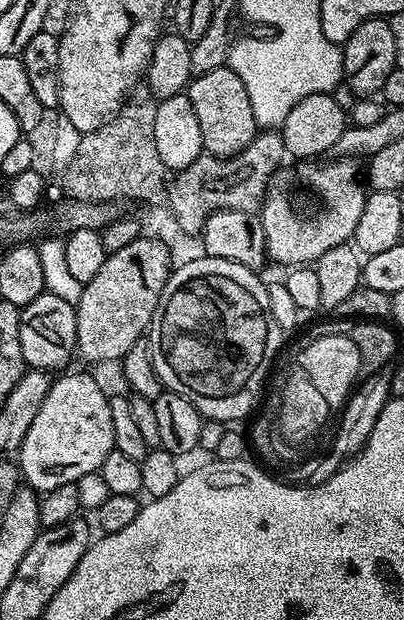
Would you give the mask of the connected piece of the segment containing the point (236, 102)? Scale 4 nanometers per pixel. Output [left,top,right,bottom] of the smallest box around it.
[186,66,258,156]

